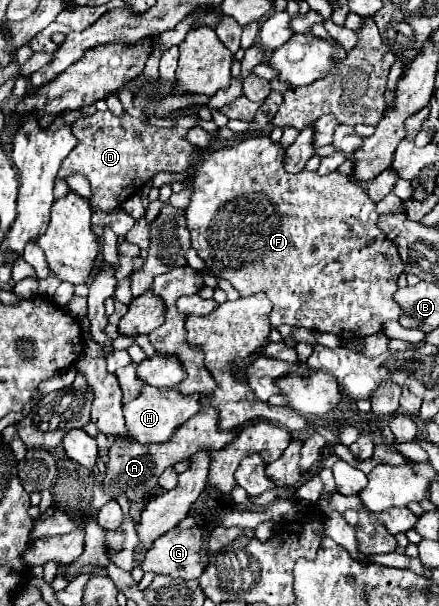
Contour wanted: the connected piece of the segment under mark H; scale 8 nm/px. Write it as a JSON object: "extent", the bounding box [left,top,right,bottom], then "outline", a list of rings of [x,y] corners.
{"extent":[124,386,200,444],"outline":[[[144,386],[140,398],[132,400],[130,404],[124,406],[124,416],[126,416],[126,426],[130,434],[136,438],[140,444],[164,444],[172,438],[174,430],[180,428],[186,420],[190,420],[194,414],[200,412],[200,394],[194,396],[182,396],[178,390],[160,390],[152,386]]]}

